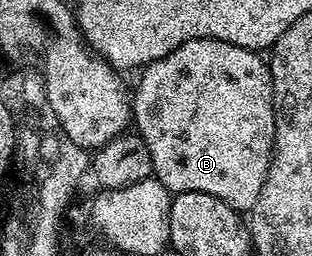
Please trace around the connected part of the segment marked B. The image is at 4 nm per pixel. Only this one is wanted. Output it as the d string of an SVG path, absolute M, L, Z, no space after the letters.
M200 37L199 39L191 39L187 43L183 43L179 47L175 47L175 51L171 51L167 55L163 55L163 59L153 61L140 70L139 76L141 78L137 81L137 89L135 85L135 92L131 97L131 104L133 106L133 120L132 124L135 126L136 132L141 134L143 143L147 143L147 151L151 151L151 163L153 164L152 176L159 183L163 183L163 187L169 190L170 194L176 195L178 193L186 193L187 191L199 191L207 195L215 195L215 199L219 199L223 203L227 203L235 210L247 211L255 203L255 199L259 199L259 191L263 191L263 183L267 179L267 171L269 170L269 160L273 158L273 132L275 131L275 115L273 114L273 80L269 74L269 67L266 58L260 52L252 49L244 49L243 47L235 47L235 43L227 43L219 39L211 39L210 37Z

